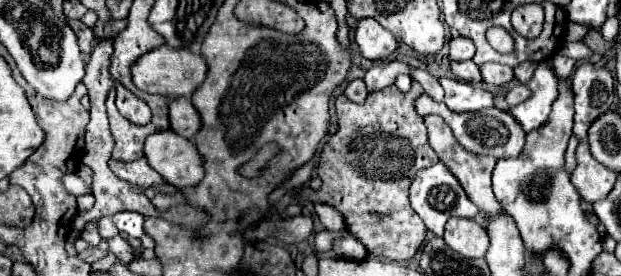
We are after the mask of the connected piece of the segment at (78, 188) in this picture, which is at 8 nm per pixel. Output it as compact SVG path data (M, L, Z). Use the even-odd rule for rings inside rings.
M74 174L64 176L64 186L66 186L66 190L68 190L70 194L74 194L74 196L90 194L90 190L92 190L92 186L84 184L84 180L78 180L78 176L74 176Z

